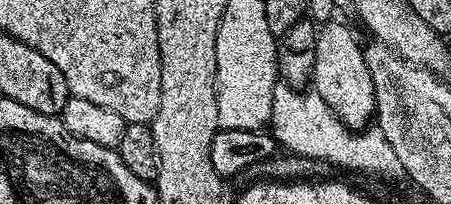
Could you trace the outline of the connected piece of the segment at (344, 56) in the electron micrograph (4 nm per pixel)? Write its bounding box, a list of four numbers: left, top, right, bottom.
[311,20,375,130]

